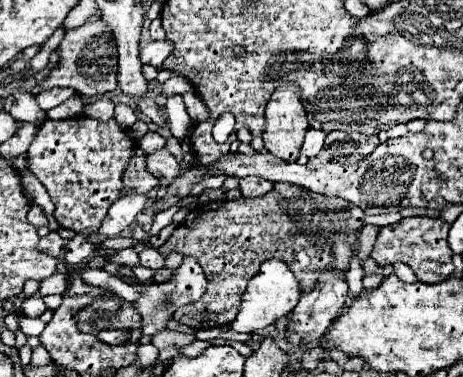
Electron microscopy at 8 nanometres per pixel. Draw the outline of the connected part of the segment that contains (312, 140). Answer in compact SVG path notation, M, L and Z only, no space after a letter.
M308 128L306 140L304 140L302 148L300 148L300 154L308 156L308 158L318 156L318 152L320 152L322 146L324 146L324 138L326 138L326 134L324 134L322 130L312 130L312 128Z

